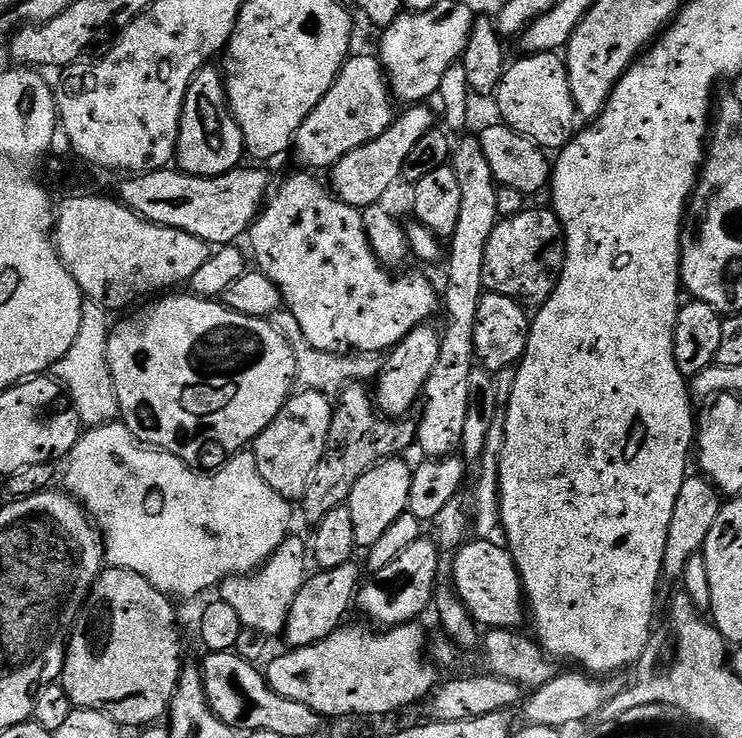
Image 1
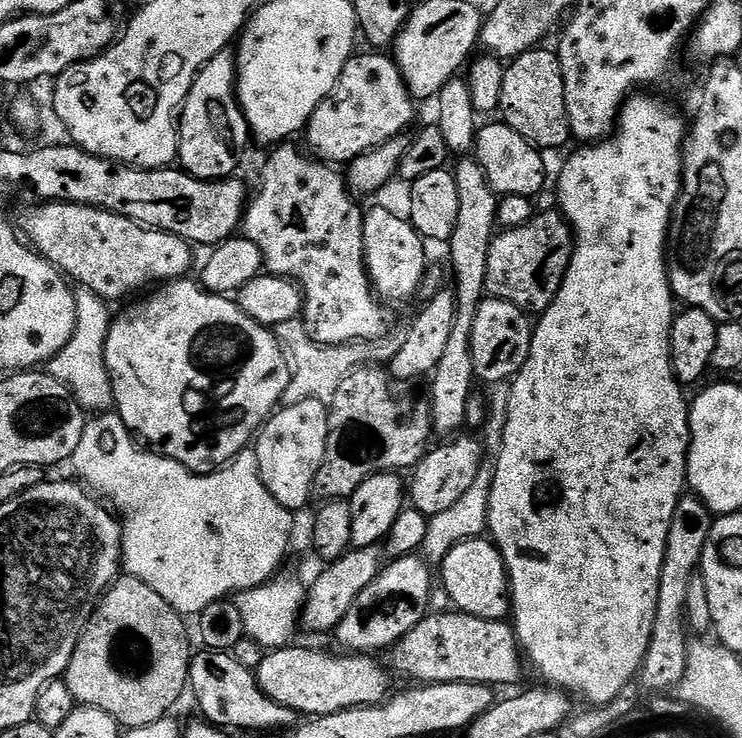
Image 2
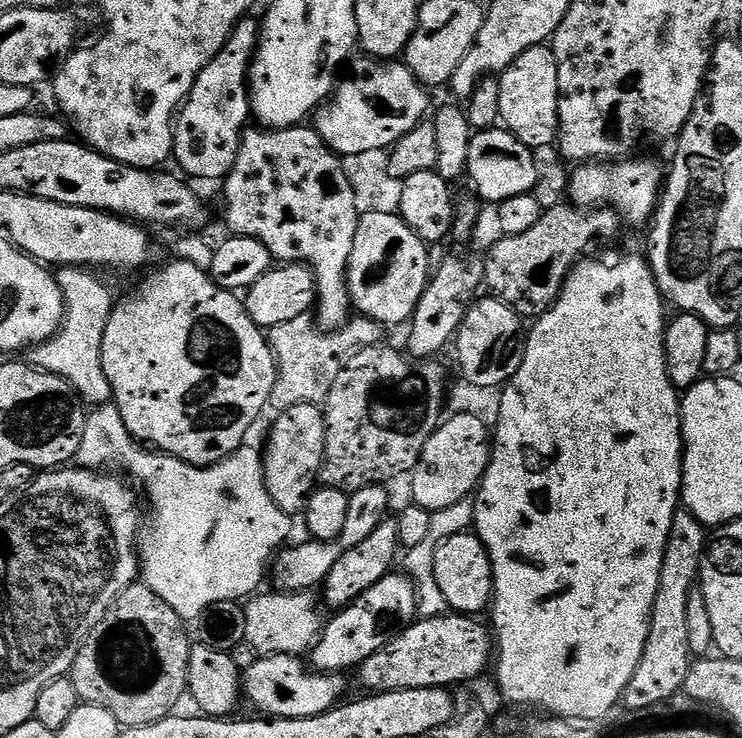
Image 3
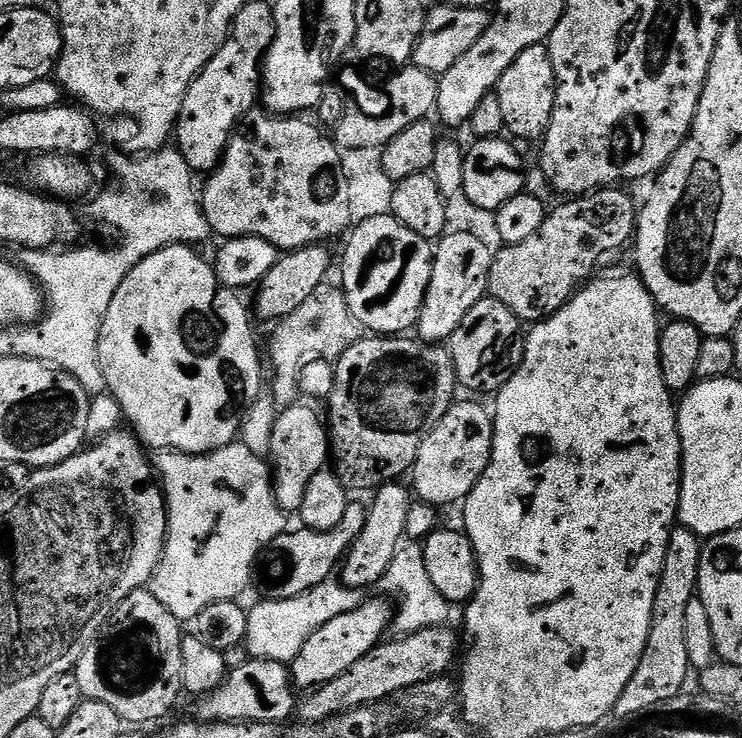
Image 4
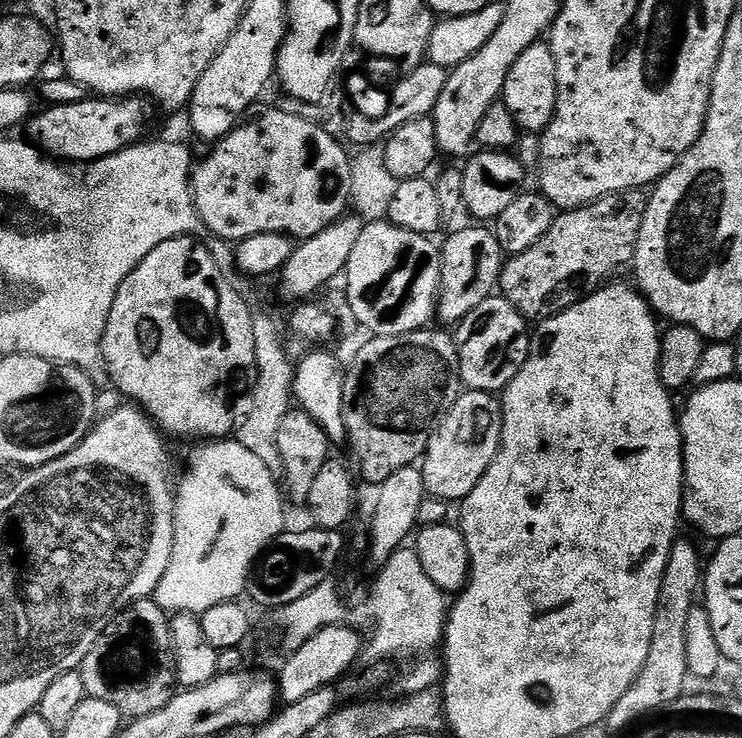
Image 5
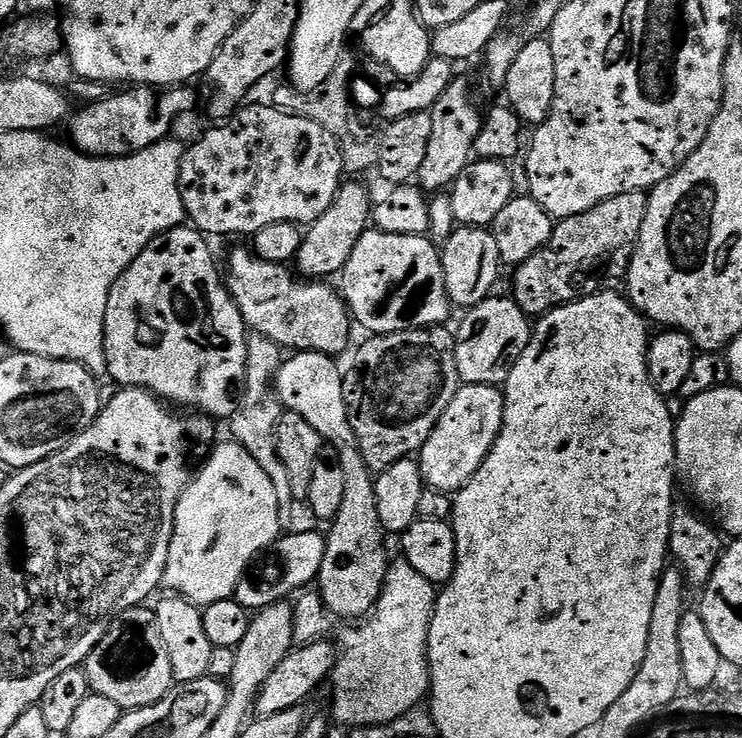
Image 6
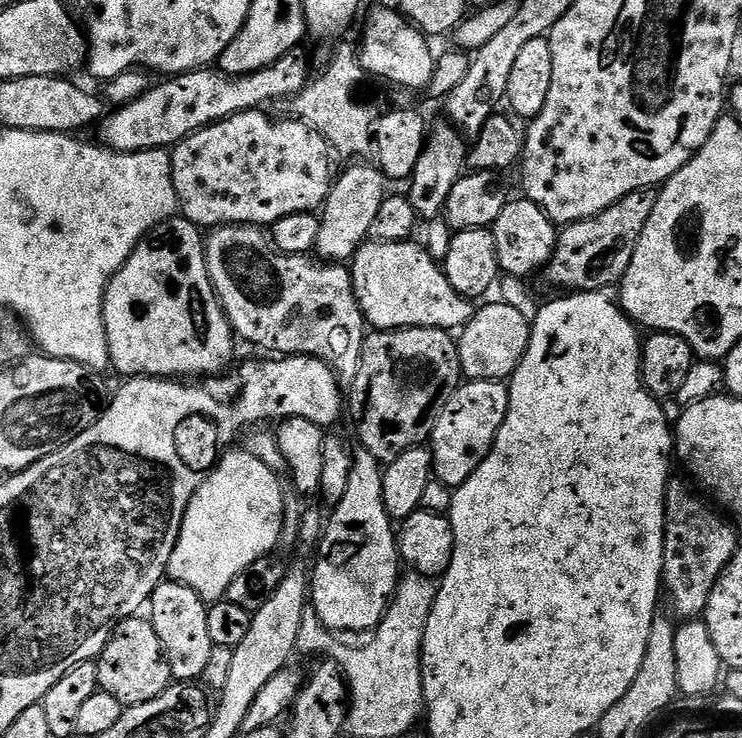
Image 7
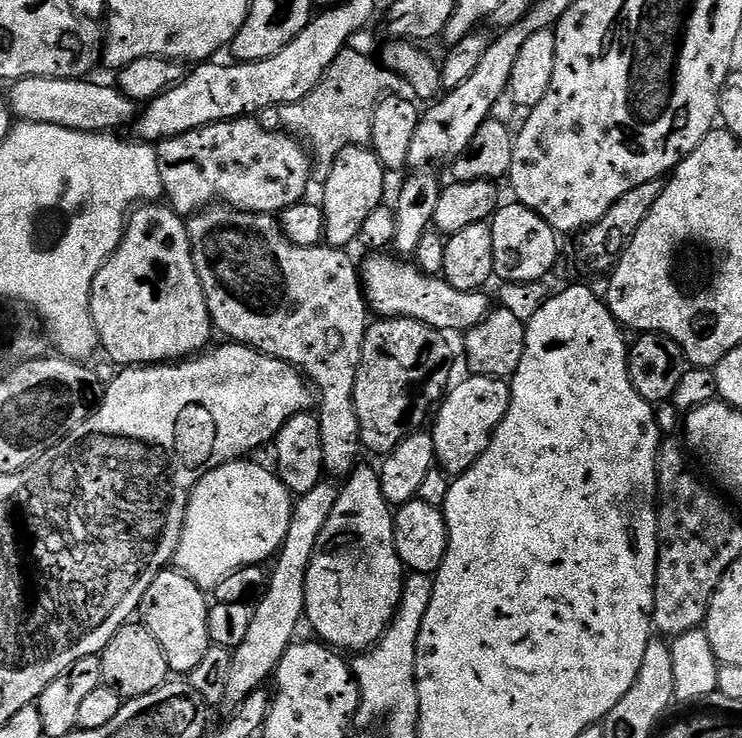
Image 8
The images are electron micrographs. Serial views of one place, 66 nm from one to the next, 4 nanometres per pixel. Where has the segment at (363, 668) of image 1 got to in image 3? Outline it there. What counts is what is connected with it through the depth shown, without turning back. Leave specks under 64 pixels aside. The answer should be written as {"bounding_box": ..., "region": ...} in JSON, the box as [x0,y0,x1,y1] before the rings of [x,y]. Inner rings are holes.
{"bounding_box":[242,655,345,718],"region":[[[261,655],[254,662],[254,666],[243,669],[242,672],[242,696],[245,701],[253,704],[257,713],[271,718],[306,718],[307,716],[317,716],[323,712],[328,712],[335,708],[337,704],[345,699],[344,679],[340,674],[329,674],[317,672],[307,663],[302,662],[299,655]]]}

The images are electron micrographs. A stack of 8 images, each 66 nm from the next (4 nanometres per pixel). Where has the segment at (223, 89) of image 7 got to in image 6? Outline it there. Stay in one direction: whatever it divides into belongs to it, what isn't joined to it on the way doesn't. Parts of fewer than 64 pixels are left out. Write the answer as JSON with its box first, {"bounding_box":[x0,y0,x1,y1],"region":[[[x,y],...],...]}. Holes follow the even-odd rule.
{"bounding_box":[66,86,196,156],"region":[[[132,86],[117,91],[106,102],[94,102],[77,107],[67,121],[66,129],[72,137],[73,148],[88,156],[129,156],[146,150],[160,140],[169,139],[172,127],[179,116],[196,108],[196,92],[192,86],[175,88],[149,88]]]}

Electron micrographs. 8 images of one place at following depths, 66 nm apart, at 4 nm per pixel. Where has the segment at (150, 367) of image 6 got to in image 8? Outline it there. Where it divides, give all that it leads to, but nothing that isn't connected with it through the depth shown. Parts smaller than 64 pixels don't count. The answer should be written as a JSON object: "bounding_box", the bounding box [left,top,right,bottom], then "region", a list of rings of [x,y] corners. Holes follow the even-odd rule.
{"bounding_box":[90,202,214,366],"region":[[[160,202],[145,203],[143,206],[137,207],[129,215],[120,245],[116,247],[111,258],[102,266],[102,270],[98,270],[98,274],[92,283],[90,314],[94,318],[96,332],[100,336],[100,348],[114,363],[120,364],[116,366],[151,366],[165,362],[179,362],[185,358],[191,358],[209,347],[208,339],[214,336],[214,325],[210,318],[210,310],[206,306],[206,294],[202,290],[202,282],[198,278],[198,270],[194,266],[192,240],[188,236],[188,225],[185,217],[179,216],[179,214],[172,211],[171,207],[165,206]]]}

